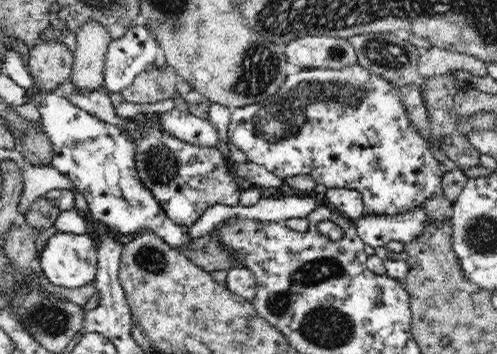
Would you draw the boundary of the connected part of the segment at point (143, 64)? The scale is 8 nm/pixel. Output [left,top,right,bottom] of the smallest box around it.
[104,24,158,93]

